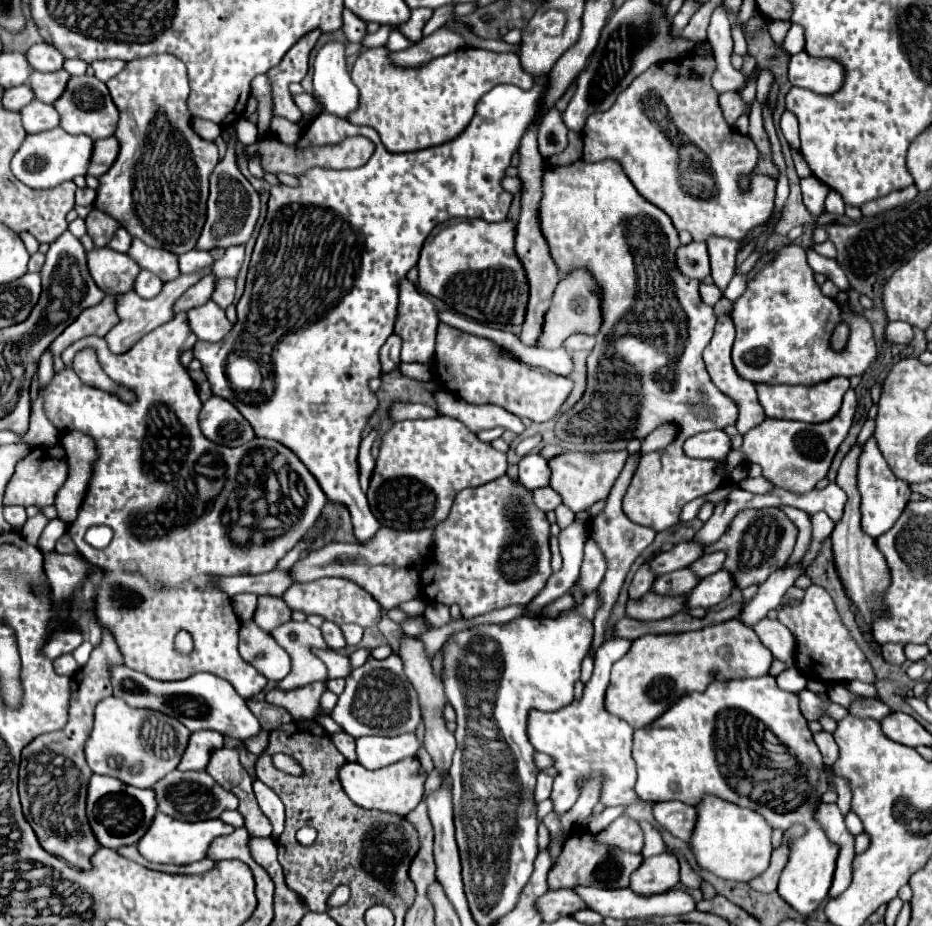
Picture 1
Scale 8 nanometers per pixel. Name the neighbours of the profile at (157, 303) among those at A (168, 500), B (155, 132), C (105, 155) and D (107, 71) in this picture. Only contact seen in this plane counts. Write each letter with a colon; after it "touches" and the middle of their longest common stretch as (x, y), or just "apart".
A: touches (138, 341)
B: apart
C: apart
D: apart

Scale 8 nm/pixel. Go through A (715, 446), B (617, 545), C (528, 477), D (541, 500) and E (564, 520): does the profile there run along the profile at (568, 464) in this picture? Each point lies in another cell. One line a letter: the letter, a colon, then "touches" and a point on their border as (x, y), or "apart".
A: apart
B: touches (617, 478)
C: touches (550, 472)
D: touches (557, 492)
E: touches (569, 508)

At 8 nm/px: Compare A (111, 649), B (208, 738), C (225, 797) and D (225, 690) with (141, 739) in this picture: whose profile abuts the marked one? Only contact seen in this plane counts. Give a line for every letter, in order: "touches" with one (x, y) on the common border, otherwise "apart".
A: touches (89, 736)
B: touches (184, 751)
C: touches (163, 777)
D: touches (156, 710)

